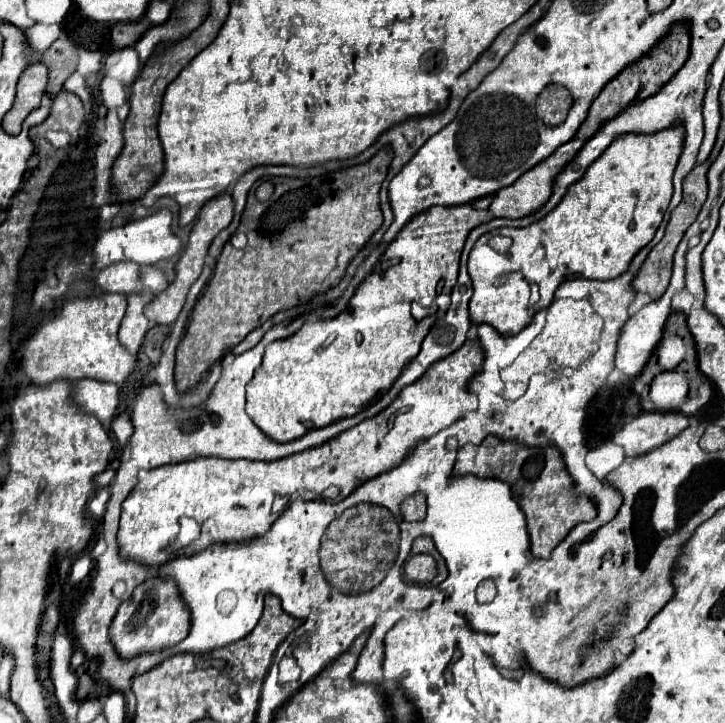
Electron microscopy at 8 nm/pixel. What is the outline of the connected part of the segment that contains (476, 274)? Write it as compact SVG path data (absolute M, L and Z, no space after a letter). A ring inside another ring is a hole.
M673 124L667 130L659 130L653 134L635 134L627 132L621 136L615 136L615 140L603 150L603 154L585 170L581 180L571 184L561 198L561 202L539 222L533 222L525 228L499 228L495 234L511 236L513 248L511 256L507 258L487 246L487 240L493 236L493 232L483 234L469 256L469 276L473 280L473 296L469 302L469 314L473 324L487 322L491 324L499 334L511 336L517 334L521 328L525 328L531 322L531 316L543 308L547 308L553 302L555 288L567 280L569 276L581 276L581 278L593 278L593 280L611 280L627 270L627 264L631 262L631 256L639 252L659 228L663 214L669 206L671 194L673 194L673 172L679 162L679 154L683 152L685 142L685 130L683 124ZM531 282L539 286L539 302L535 306L529 306L529 290Z

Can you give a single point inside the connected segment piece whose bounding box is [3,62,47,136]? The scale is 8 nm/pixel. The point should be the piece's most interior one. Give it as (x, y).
(31, 87)

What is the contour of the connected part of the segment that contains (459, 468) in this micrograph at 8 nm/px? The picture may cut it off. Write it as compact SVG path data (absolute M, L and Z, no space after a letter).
M487 436L479 446L467 444L457 454L457 462L453 468L453 476L475 474L479 478L497 478L511 486L513 498L525 514L527 532L531 542L533 558L549 558L553 548L567 536L567 532L595 518L595 506L587 498L579 498L573 494L573 482L565 474L563 460L553 446L545 448L527 448L509 440L499 440L495 436Z

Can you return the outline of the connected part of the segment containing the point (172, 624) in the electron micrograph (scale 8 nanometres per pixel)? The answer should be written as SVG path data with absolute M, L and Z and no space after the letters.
M151 578L143 582L141 588L135 588L133 596L119 606L109 626L111 644L119 654L119 658L125 662L171 648L179 644L187 636L187 632L189 632L189 616L183 604L179 604L175 584L157 578Z

